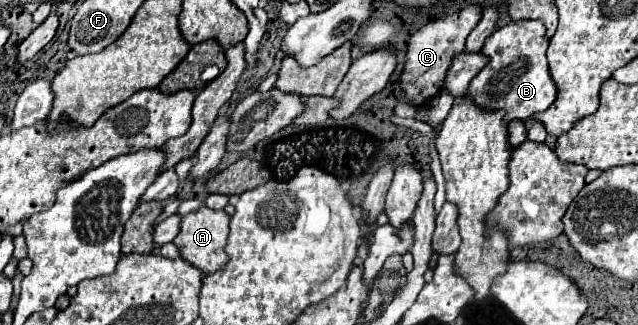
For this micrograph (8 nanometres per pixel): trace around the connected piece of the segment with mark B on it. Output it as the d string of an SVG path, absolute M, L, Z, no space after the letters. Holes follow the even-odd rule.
M533 20L509 22L507 26L495 30L481 48L481 52L489 58L489 64L469 84L467 98L473 100L477 108L483 108L487 112L505 110L505 122L511 122L515 118L525 122L533 114L547 110L553 104L557 92L553 80L549 78L549 66L545 56L549 42L543 38L543 34L543 24ZM521 60L525 60L525 66L517 68Z

